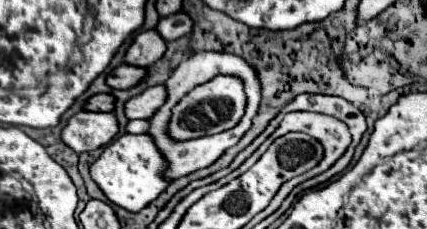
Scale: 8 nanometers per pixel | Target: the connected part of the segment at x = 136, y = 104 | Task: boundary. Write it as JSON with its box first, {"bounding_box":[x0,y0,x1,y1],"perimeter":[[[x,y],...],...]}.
{"bounding_box":[125,85,167,119],"perimeter":[[[155,85],[155,87],[147,87],[143,93],[131,97],[125,103],[125,115],[127,119],[145,119],[151,117],[167,99],[165,87],[163,85]]]}

